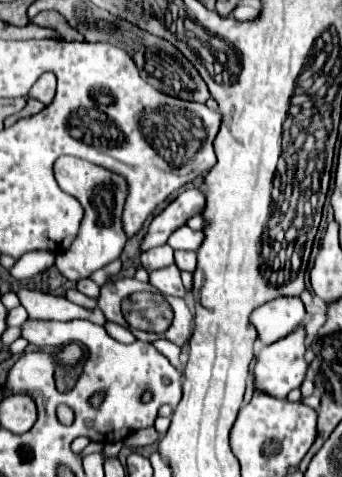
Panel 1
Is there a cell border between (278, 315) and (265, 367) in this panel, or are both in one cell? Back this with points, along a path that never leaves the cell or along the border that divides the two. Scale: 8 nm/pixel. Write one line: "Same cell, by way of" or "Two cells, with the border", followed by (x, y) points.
Two cells, with the border (260, 346), (269, 346), (289, 336), (296, 328), (303, 326)

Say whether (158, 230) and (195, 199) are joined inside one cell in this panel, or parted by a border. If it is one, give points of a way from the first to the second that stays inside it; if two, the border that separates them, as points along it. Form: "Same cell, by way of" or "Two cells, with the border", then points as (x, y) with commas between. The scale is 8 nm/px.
Same cell, by way of (180, 220)

